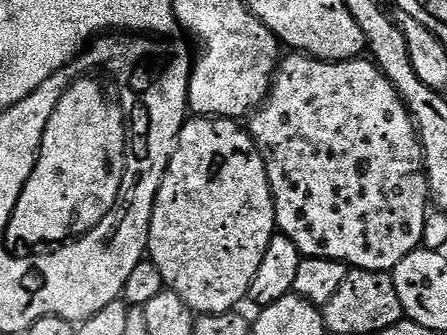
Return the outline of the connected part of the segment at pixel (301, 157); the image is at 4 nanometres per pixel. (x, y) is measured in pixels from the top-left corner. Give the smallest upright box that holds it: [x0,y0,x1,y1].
[247,53,431,272]

